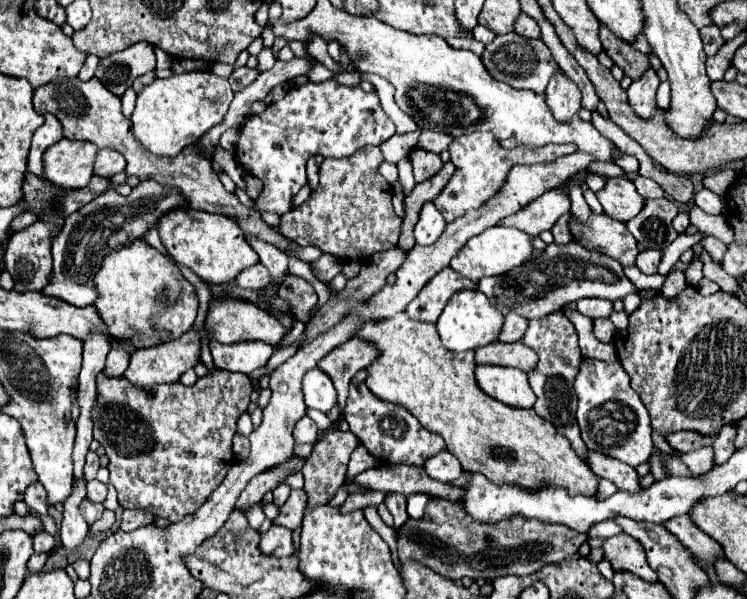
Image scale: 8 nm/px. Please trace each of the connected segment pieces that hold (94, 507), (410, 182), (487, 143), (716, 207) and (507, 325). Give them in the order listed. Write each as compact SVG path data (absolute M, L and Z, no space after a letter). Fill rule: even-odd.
M84 500L84 502L80 504L80 512L82 512L84 520L86 520L90 526L102 516L102 510L104 510L102 504L90 504L88 500Z
M398 162L398 170L400 170L400 184L402 184L402 192L404 192L404 194L408 194L408 192L416 186L414 176L412 176L412 166Z
M466 132L460 138L454 138L454 142L448 148L452 164L456 166L456 172L452 174L446 188L432 200L438 212L444 216L446 222L452 222L460 218L460 214L466 214L472 208L480 208L496 190L500 190L500 182L504 182L504 174L508 174L508 166L512 164L544 164L552 162L558 156L576 152L576 146L564 144L564 146L544 146L544 148L530 148L530 146L518 146L514 150L506 150L500 146L500 142L488 134L488 132Z
M706 188L698 190L692 200L694 200L694 204L696 204L698 208L702 208L706 214L720 214L722 208L724 208L724 198L712 194L712 192L706 190Z
M506 314L506 320L504 320L504 328L500 332L500 342L520 342L524 332L528 328L528 320L522 318L520 314Z

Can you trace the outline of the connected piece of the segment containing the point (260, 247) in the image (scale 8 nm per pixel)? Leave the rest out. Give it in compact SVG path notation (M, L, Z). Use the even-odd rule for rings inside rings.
M246 236L246 240L254 248L254 252L258 254L260 262L270 270L270 274L274 278L286 274L286 270L288 270L288 256L282 250L278 250L274 244L268 244L268 242L264 242L264 240L256 238L256 236Z

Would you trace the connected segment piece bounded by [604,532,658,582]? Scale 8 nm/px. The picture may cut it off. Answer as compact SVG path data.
M624 532L606 540L604 554L606 554L608 562L612 564L614 572L626 570L626 572L640 576L646 582L658 580L654 570L646 562L646 554L644 554L644 548L640 546L640 542L628 538L628 534L624 534Z

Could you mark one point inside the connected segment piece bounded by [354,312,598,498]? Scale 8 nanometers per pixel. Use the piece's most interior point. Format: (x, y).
(516, 447)

